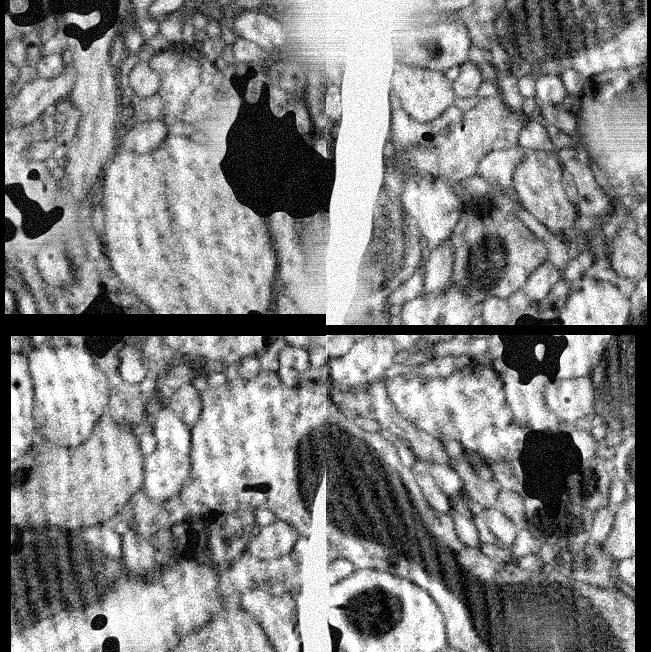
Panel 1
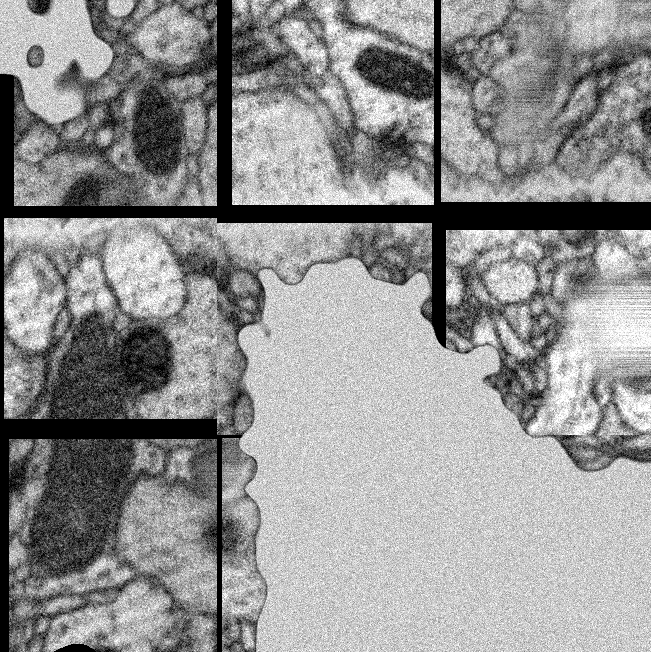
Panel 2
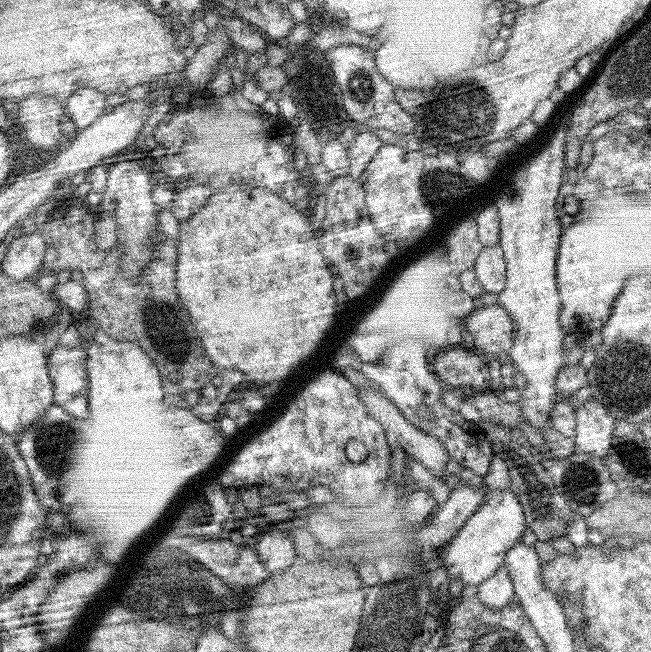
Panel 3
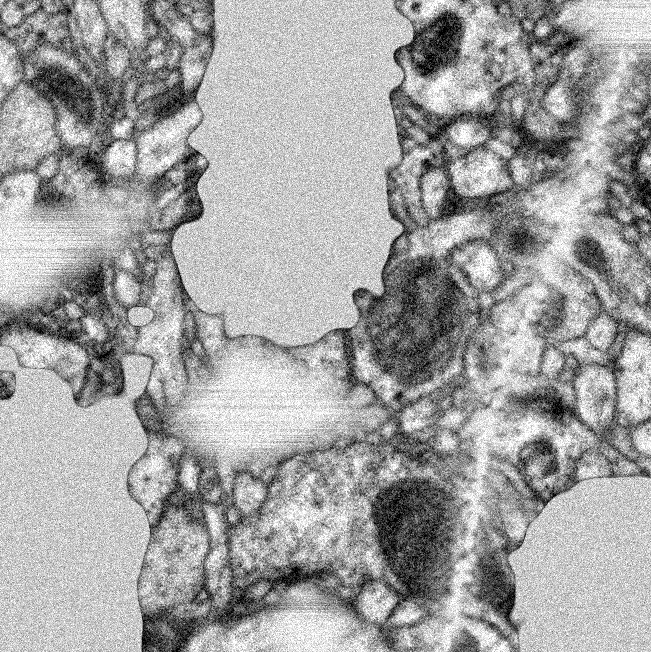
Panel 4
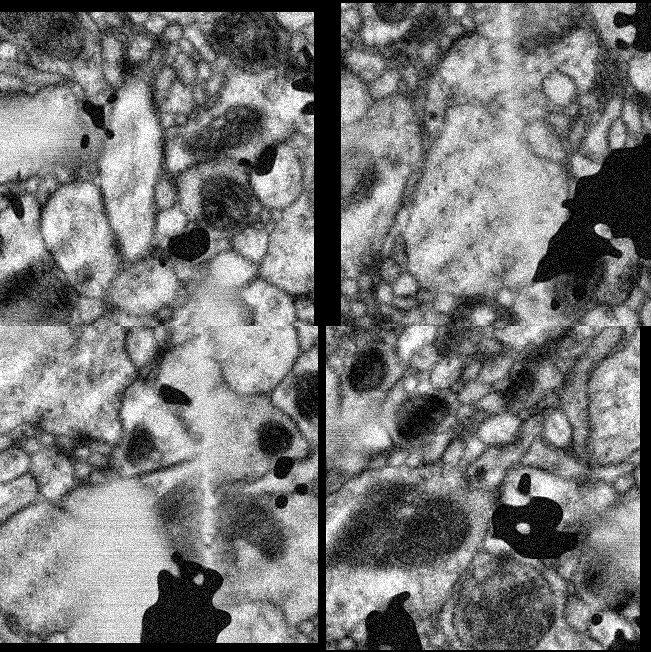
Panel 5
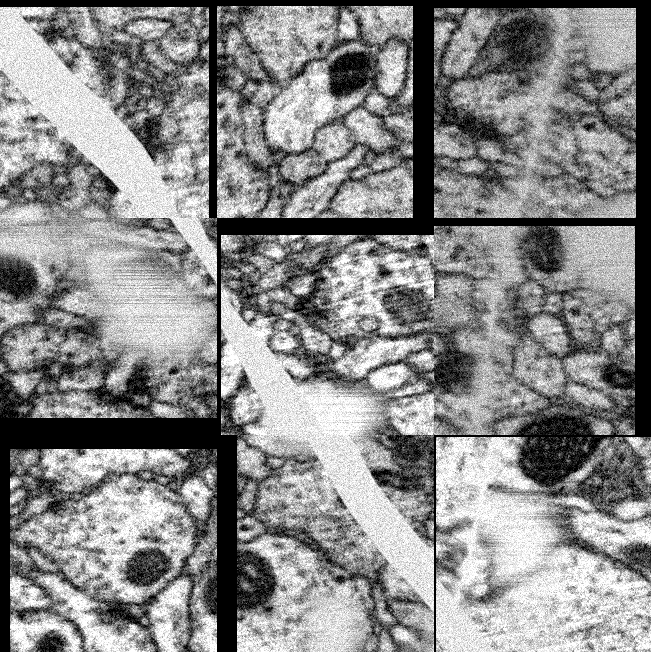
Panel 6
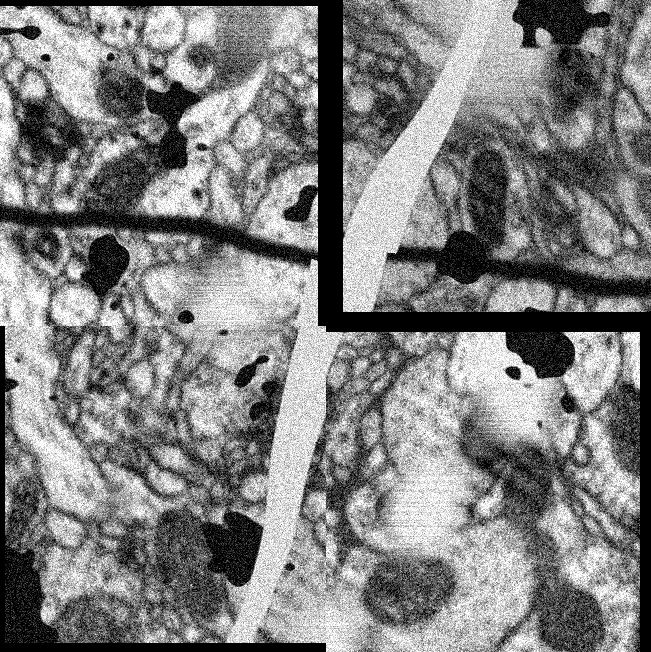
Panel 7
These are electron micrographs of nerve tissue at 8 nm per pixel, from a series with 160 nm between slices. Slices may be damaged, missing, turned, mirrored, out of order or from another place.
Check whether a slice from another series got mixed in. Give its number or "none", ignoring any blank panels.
6

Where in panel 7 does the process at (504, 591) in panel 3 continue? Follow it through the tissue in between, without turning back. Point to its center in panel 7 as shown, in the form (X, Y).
(67, 531)

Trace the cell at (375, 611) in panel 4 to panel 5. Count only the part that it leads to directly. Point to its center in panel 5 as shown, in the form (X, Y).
(53, 470)

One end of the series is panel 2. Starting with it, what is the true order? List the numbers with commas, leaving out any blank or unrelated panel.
2, 7, 3, 5, 1, 4

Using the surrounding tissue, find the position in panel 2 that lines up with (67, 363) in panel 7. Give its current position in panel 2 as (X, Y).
(538, 354)

